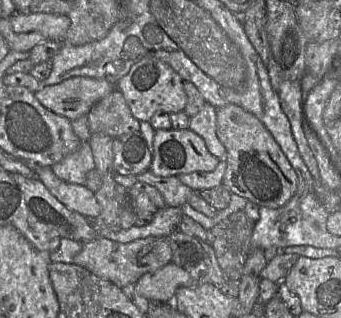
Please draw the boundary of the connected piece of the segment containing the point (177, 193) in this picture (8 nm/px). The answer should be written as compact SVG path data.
M146 170L137 175L137 180L155 187L163 196L166 205L171 207L181 207L188 203L188 199L193 192L177 176L160 177Z

